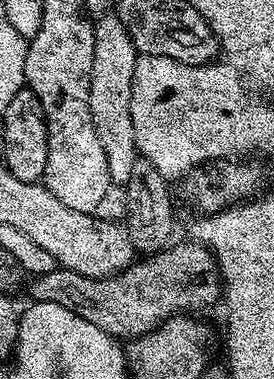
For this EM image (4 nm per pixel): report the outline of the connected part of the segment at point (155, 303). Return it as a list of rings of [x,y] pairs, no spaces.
[[[173,242],[155,255],[133,261],[125,271],[108,279],[91,279],[63,269],[37,275],[31,280],[31,298],[38,303],[54,301],[54,305],[63,305],[117,341],[139,339],[177,313],[196,313],[199,307],[221,302],[222,280],[216,256],[205,244],[191,242]]]

